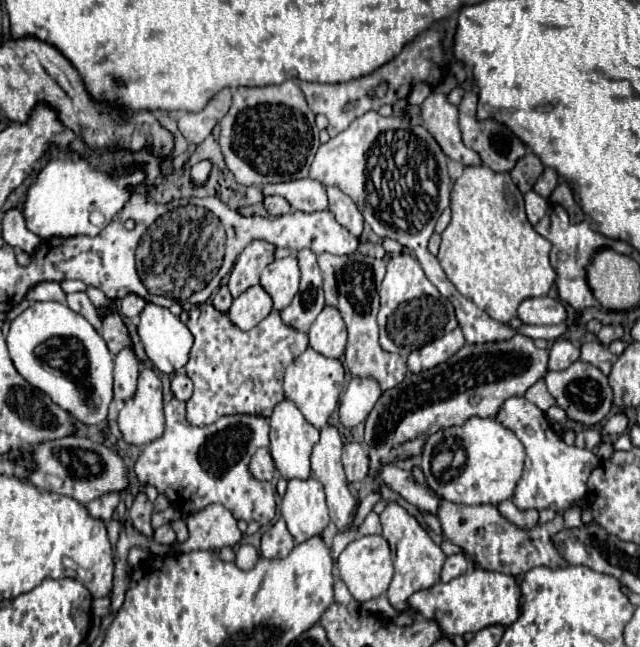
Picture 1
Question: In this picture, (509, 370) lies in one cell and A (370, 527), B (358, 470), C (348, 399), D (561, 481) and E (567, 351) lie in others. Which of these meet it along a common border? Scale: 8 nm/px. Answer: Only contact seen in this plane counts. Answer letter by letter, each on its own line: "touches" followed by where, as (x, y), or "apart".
A: apart
B: touches (368, 460)
C: touches (373, 407)
D: touches (505, 400)
E: touches (547, 359)

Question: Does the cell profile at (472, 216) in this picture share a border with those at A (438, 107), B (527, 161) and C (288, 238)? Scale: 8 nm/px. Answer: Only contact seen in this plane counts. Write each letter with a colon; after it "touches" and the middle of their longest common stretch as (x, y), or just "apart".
A: touches (471, 165)
B: touches (515, 184)
C: apart

